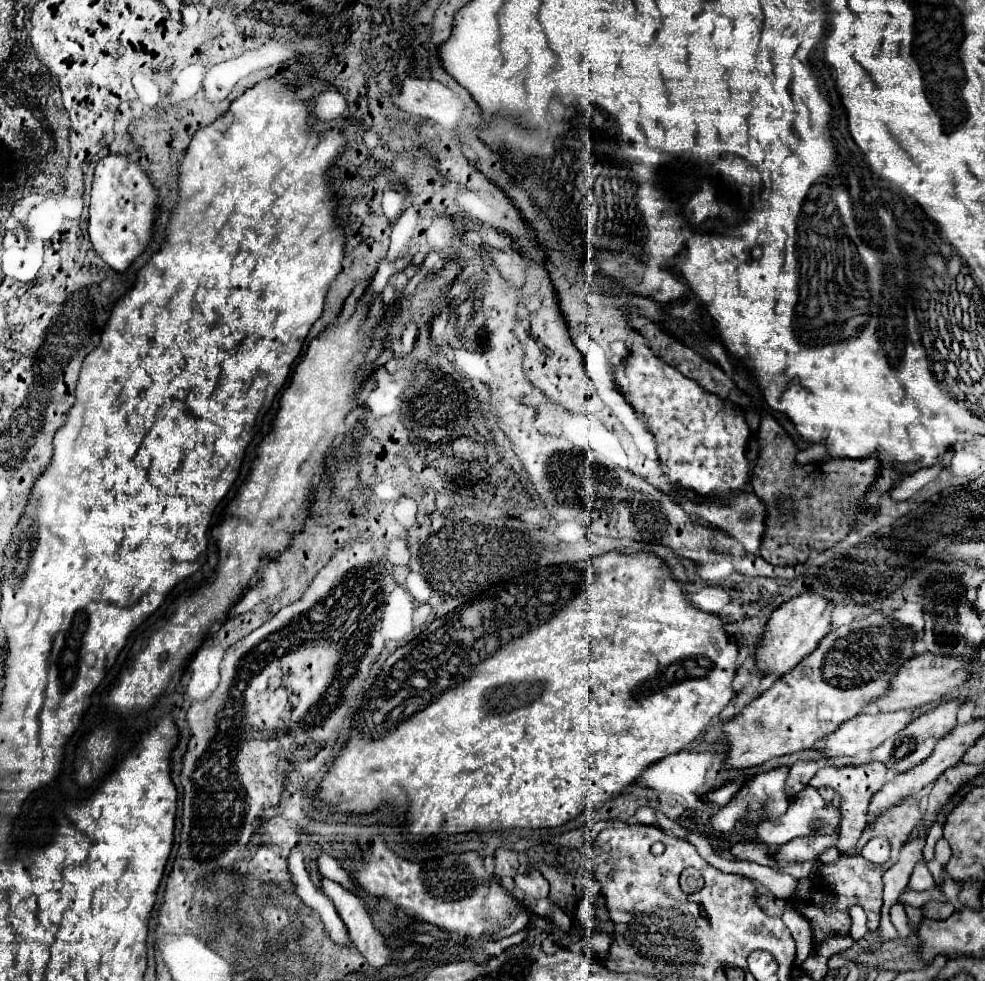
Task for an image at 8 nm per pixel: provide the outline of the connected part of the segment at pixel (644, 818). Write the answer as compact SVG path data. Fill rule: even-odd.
M641 806L641 808L637 808L635 816L633 816L629 822L633 822L633 824L653 824L653 826L657 826L653 810L651 810L651 808L647 808L647 806Z

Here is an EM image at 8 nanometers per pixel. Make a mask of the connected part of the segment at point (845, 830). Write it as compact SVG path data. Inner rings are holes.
M867 762L867 764L859 764L859 766L831 766L831 768L819 768L819 772L809 780L809 786L815 788L823 788L823 786L831 786L839 798L841 798L841 842L837 844L841 854L853 856L853 852L857 852L857 840L867 824L867 806L871 796L881 790L881 786L887 782L889 778L889 770L885 768L885 764L881 762Z

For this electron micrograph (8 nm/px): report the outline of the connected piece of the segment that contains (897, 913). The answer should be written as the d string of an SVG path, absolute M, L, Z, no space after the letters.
M895 902L893 908L891 908L891 922L893 926L899 930L901 936L909 936L909 926L907 926L907 914L905 914L905 908Z

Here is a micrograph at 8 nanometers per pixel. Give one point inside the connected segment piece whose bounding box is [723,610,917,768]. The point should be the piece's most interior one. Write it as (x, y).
(852, 666)

